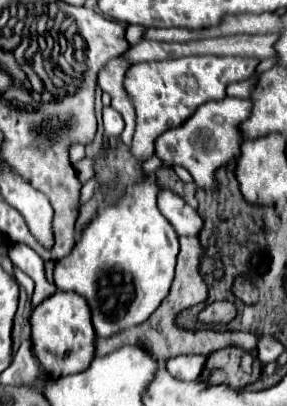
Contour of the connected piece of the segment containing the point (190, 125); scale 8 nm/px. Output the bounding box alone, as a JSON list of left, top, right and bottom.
[155,98,251,190]

